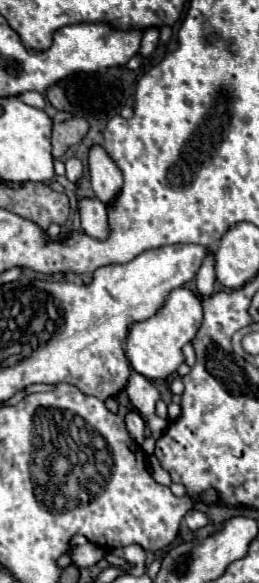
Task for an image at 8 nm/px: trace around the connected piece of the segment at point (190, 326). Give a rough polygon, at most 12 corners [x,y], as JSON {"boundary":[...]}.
{"boundary":[[173,290],[153,318],[131,326],[129,368],[169,378],[201,322],[199,298]]}

